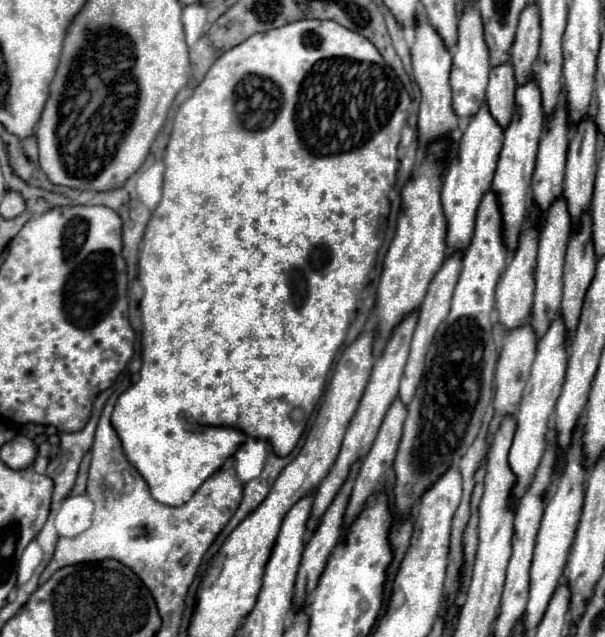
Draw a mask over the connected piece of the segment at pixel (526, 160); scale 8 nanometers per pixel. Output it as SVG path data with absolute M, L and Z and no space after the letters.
M529 81L527 85L521 85L517 89L517 113L511 125L505 129L505 141L497 163L495 179L491 185L493 193L501 197L501 217L505 217L505 247L509 249L509 253L517 249L517 233L521 233L525 225L529 185L531 185L531 175L537 159L537 141L541 141L543 127L545 127L545 117L541 107L541 91L535 81Z

